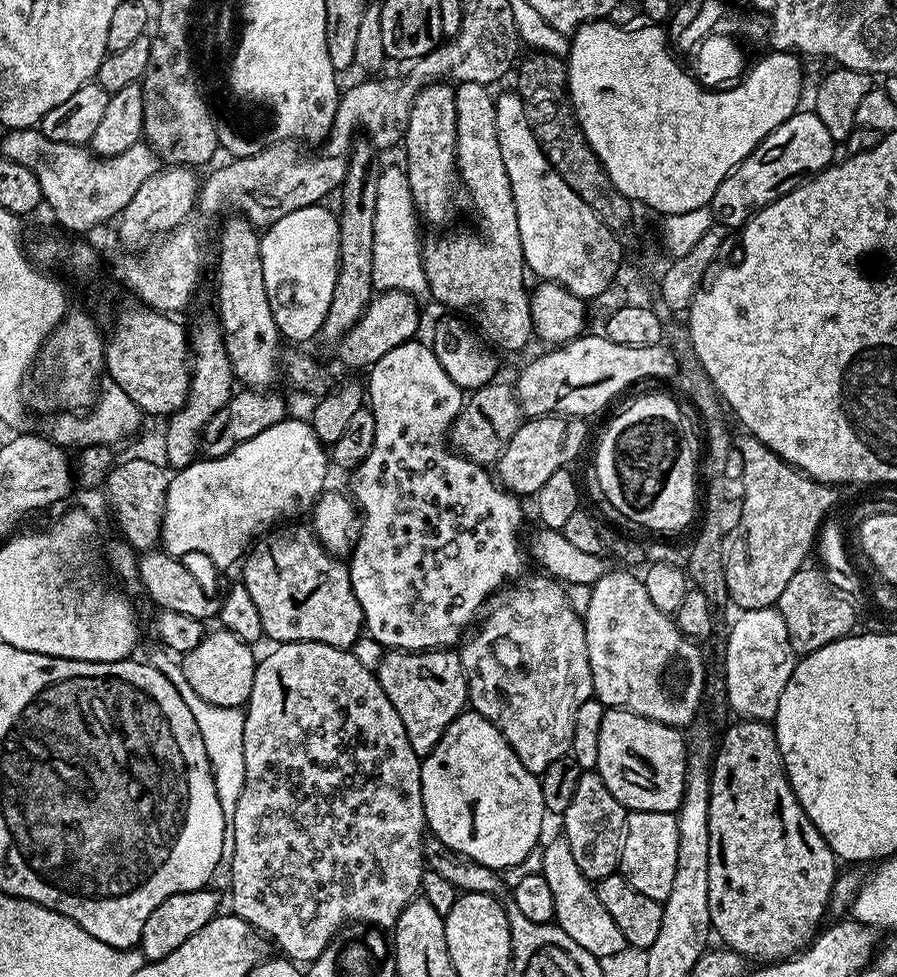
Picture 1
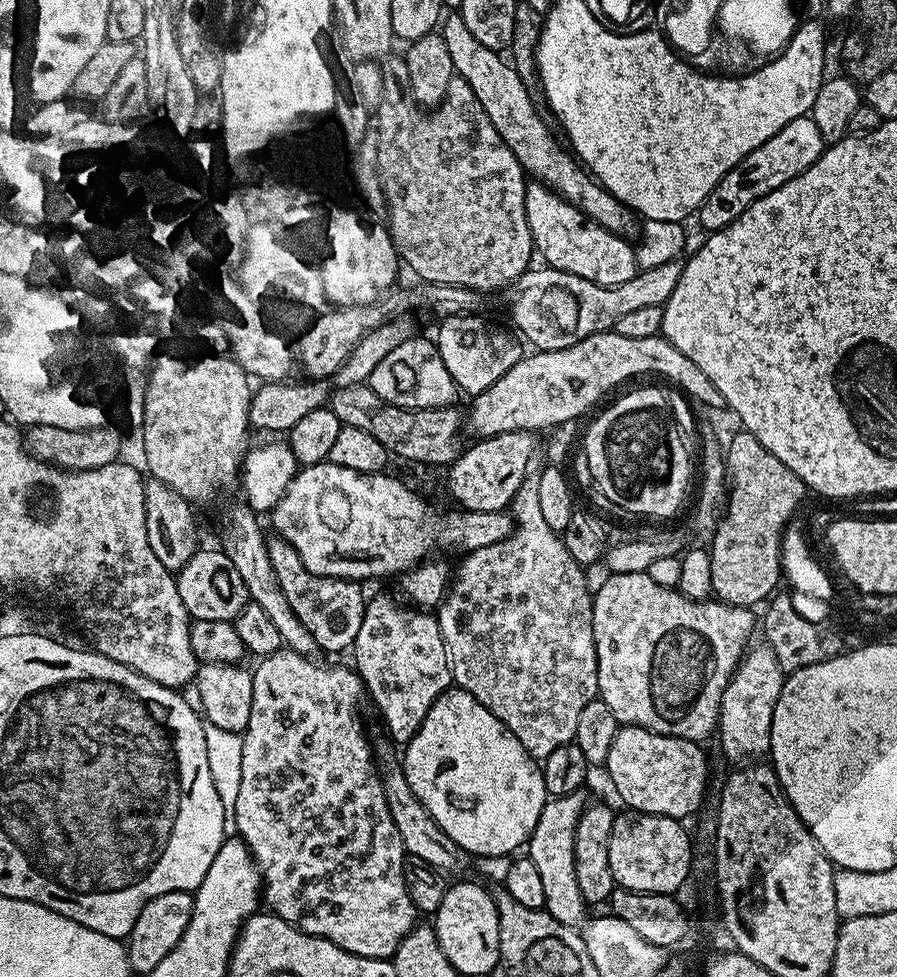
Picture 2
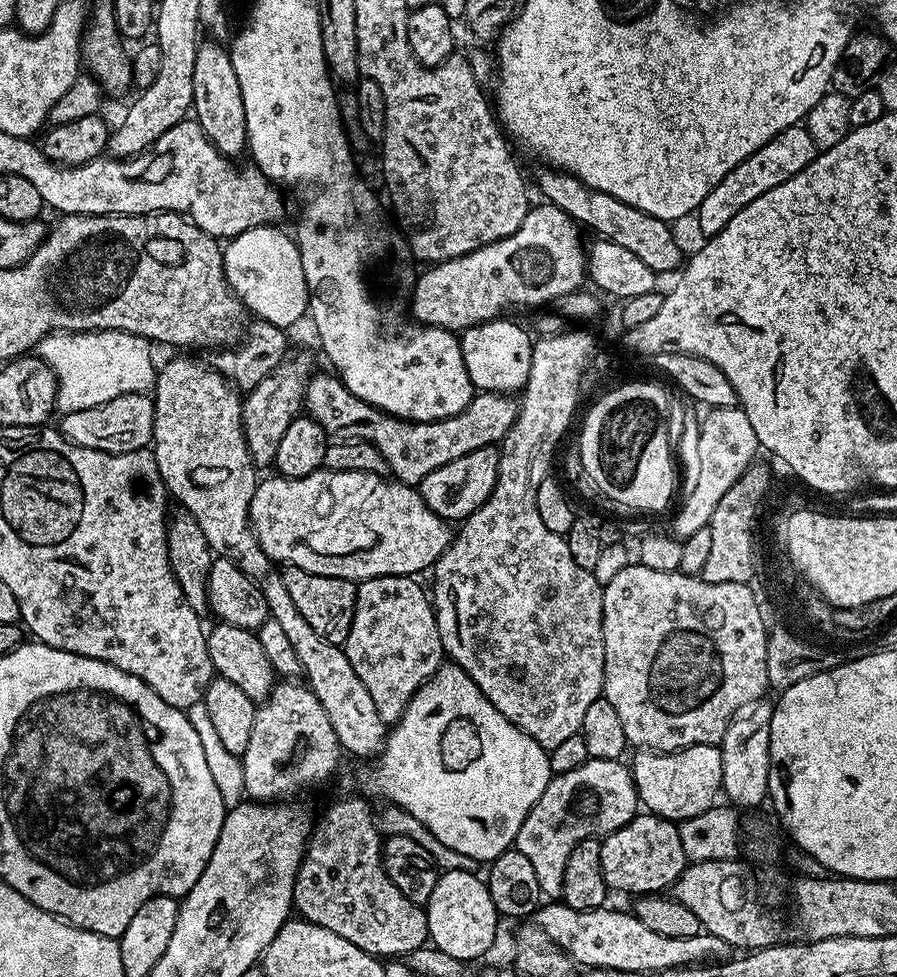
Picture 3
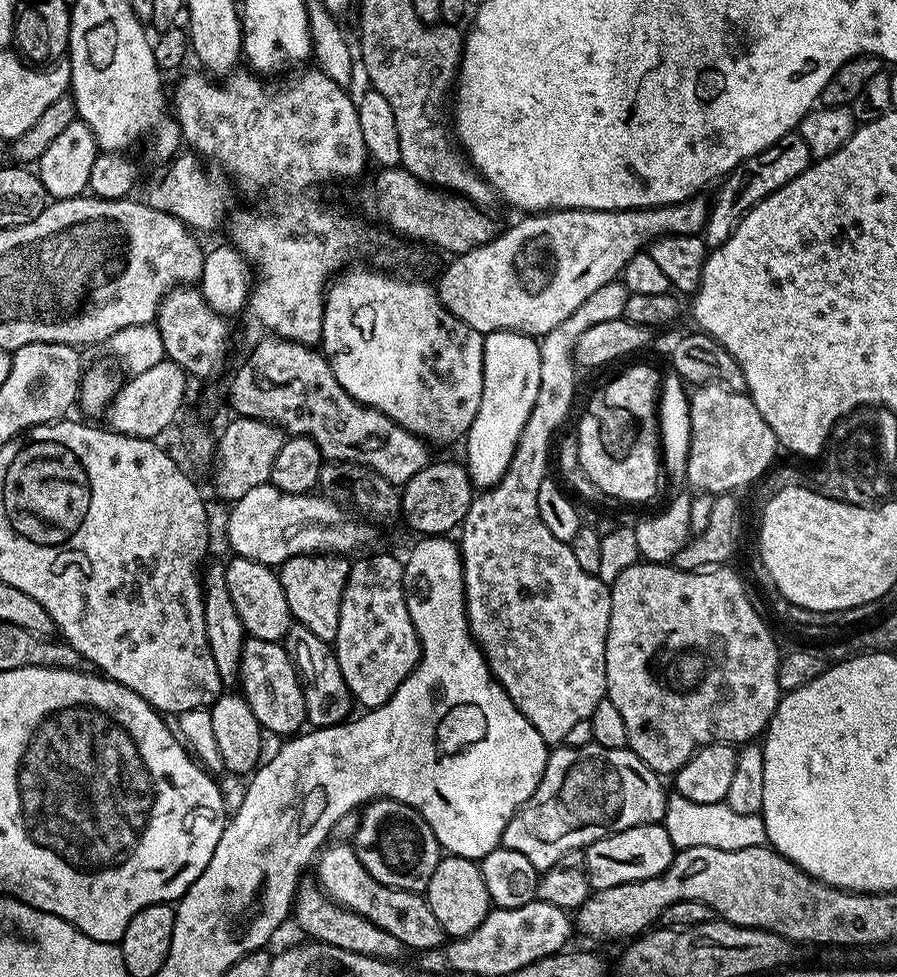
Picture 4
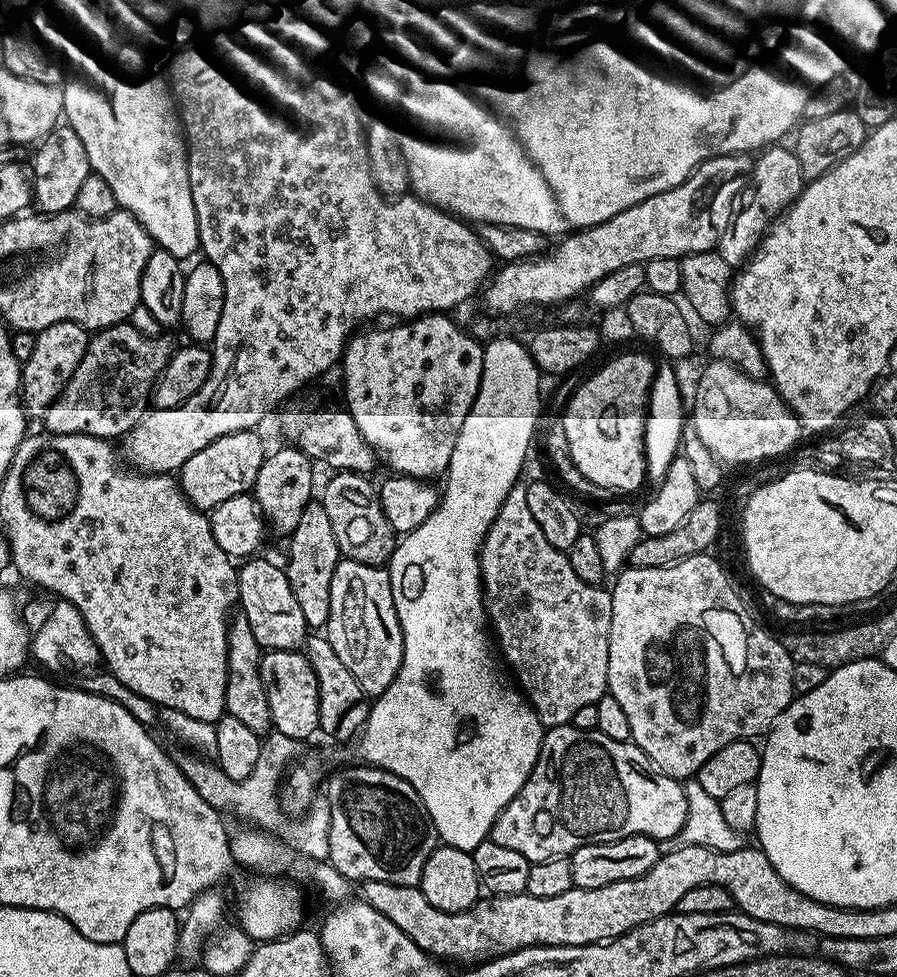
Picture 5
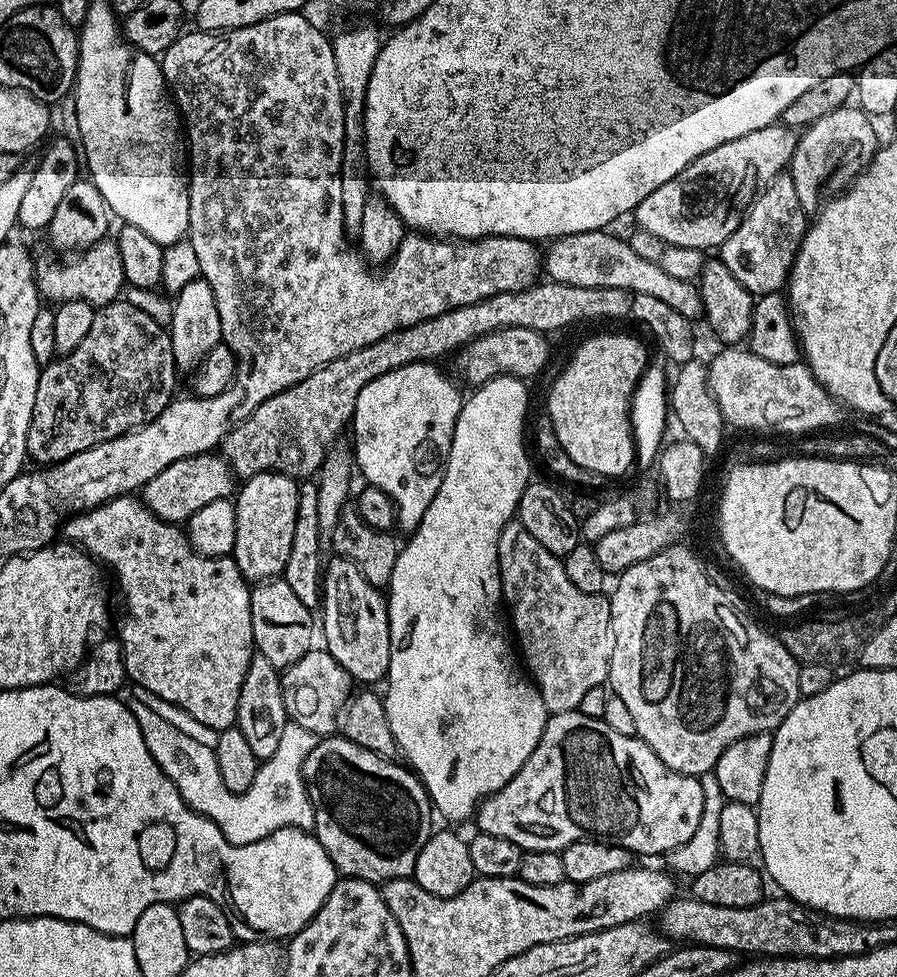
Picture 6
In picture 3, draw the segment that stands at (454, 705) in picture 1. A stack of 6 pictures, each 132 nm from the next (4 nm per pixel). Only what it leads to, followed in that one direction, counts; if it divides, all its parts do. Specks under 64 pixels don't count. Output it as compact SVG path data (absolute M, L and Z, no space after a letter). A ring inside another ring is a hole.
M379 576L362 580L356 584L354 618L350 622L350 634L342 645L354 674L362 678L366 691L370 693L378 714L385 726L397 724L414 694L430 679L446 657L442 638L438 634L436 609L432 606L429 593L419 584L419 579L410 576Z

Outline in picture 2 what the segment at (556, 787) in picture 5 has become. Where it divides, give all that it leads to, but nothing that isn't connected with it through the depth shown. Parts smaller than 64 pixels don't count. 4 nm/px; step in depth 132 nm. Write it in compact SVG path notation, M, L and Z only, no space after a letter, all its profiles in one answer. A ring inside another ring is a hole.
M579 791L569 796L549 799L526 845L527 859L534 862L538 875L542 878L542 887L546 894L544 908L551 916L558 918L558 922L573 926L579 925L585 919L586 911L584 899L578 890L578 882L570 878L570 870L574 866L574 830L586 807L584 795L583 791Z

